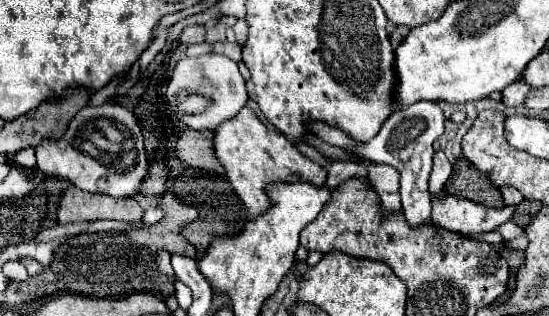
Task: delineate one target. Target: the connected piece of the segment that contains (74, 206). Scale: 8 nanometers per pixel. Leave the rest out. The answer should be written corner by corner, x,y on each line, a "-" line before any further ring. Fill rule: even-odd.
71,186
59,204
59,224
69,222
95,222
95,220
123,220
139,222
143,218
143,208
133,198
113,198
105,194
91,194
75,190

